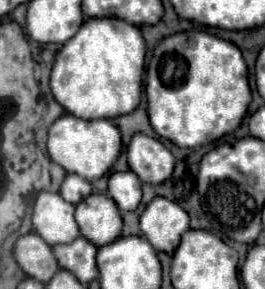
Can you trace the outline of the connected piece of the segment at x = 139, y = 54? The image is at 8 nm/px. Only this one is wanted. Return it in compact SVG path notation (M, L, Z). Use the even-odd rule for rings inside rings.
M87 18L79 32L63 44L57 52L53 70L51 70L51 92L55 100L73 116L83 120L95 118L117 118L123 114L131 114L141 102L141 86L143 86L143 68L145 68L145 40L137 26L121 20L121 18Z

